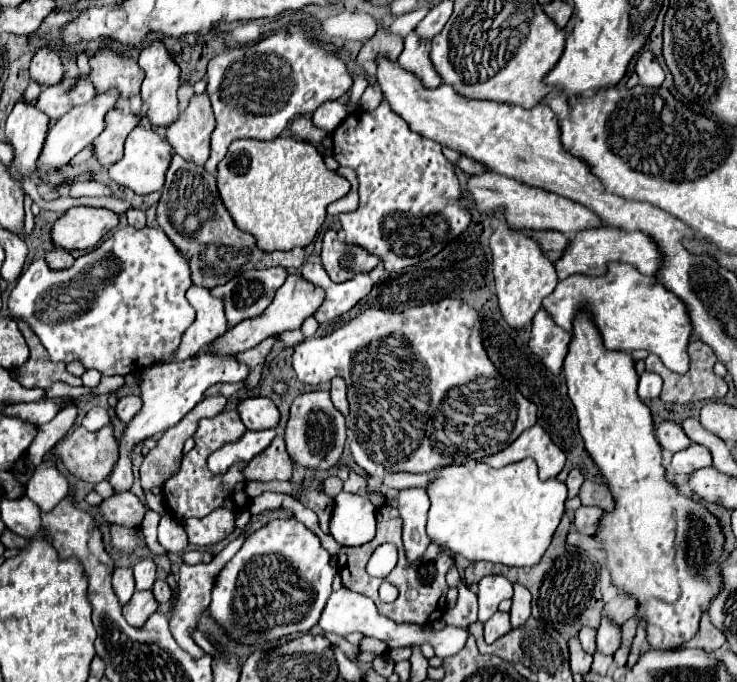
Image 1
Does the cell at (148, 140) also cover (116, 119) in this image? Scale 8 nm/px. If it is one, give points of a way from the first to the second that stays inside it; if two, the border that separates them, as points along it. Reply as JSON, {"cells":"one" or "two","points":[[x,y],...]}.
{"cells":"two","points":[[109,166],[112,166],[114,165],[114,163],[117,163],[124,156],[125,142],[128,138],[128,135],[137,126],[140,125]]}

